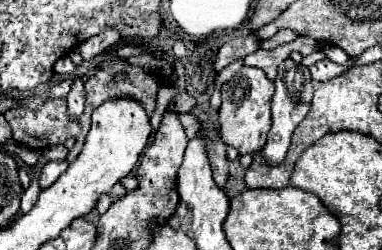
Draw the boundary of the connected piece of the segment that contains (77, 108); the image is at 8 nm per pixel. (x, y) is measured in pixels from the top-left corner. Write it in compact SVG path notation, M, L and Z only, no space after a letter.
M79 76L73 78L71 90L67 94L67 112L69 116L81 116L85 110L85 90L83 90L83 80Z

